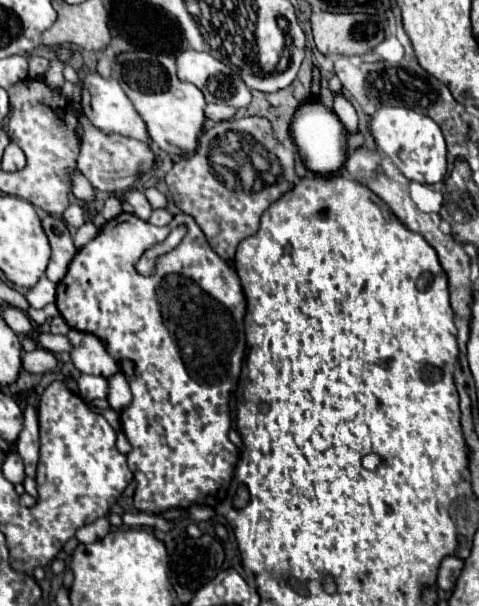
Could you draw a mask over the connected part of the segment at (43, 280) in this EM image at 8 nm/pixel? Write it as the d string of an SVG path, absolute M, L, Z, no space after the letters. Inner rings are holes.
M41 276L39 282L27 292L27 302L33 308L43 308L45 304L51 304L55 300L55 288L57 286L47 276Z

